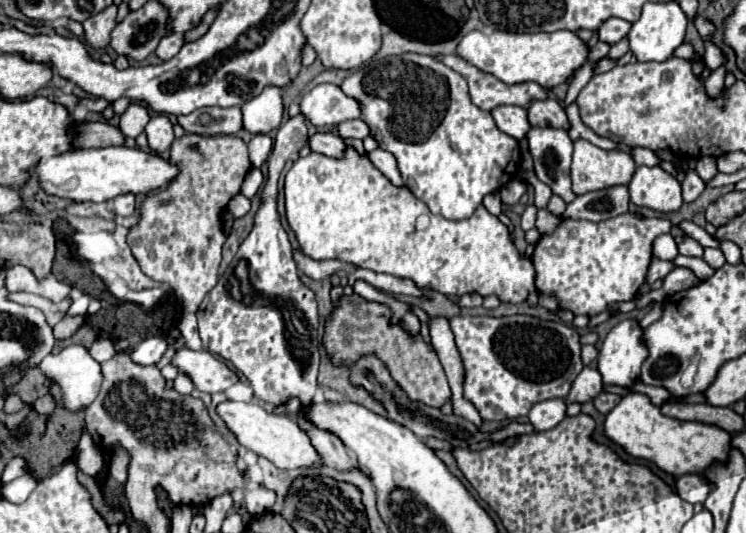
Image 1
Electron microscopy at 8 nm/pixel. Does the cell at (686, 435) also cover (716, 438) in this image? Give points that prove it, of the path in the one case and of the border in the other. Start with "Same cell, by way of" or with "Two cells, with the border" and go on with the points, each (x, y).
Same cell, by way of (703, 428)

